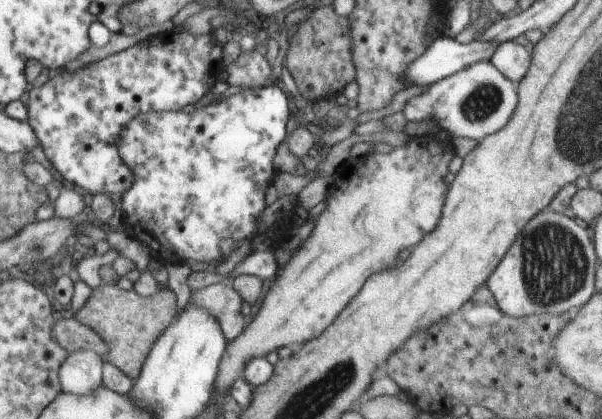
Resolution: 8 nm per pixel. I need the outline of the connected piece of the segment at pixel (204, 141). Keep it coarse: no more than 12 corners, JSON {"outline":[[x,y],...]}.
{"outline":[[287,96],[138,116],[130,237],[168,262],[254,232]]}

